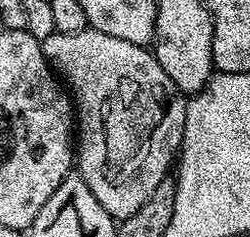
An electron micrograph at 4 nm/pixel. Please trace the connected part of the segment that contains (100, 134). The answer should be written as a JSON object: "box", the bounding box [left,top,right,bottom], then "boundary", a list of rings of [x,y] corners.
{"box":[41,28,186,220],"boundary":[[[87,28],[79,34],[60,34],[55,32],[52,36],[41,39],[41,44],[47,62],[57,71],[61,81],[68,87],[69,93],[72,95],[73,105],[76,107],[77,173],[84,180],[84,184],[88,184],[88,188],[92,188],[92,196],[96,196],[96,200],[100,200],[100,204],[104,204],[104,212],[108,212],[115,220],[132,216],[132,212],[140,212],[140,207],[144,204],[144,200],[148,200],[148,196],[152,196],[153,190],[156,189],[156,184],[160,184],[160,180],[164,180],[175,165],[182,148],[182,133],[186,123],[186,110],[166,110],[166,114],[162,114],[162,110],[154,110],[154,122],[142,122],[142,130],[134,130],[134,122],[130,122],[130,114],[126,114],[126,110],[122,110],[122,98],[118,98],[118,78],[110,78],[110,62],[98,62],[98,30]]]}

